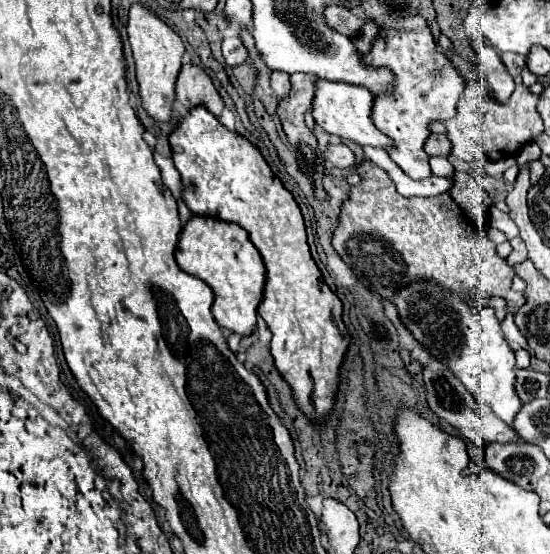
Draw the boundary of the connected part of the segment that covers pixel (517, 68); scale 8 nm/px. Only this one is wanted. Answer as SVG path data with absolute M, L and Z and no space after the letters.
M498 51L498 55L500 55L504 67L508 69L508 73L510 73L512 77L518 77L520 71L522 71L522 67L526 65L526 57L522 57L522 55L518 55L518 53L500 53L500 51Z

